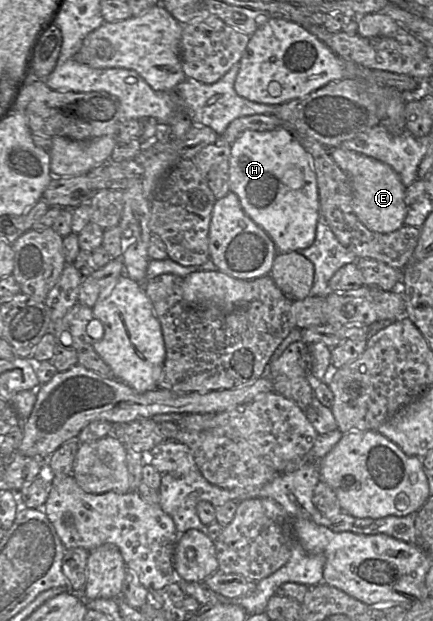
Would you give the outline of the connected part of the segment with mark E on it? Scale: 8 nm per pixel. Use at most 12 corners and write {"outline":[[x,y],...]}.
{"outline":[[340,147],[352,207],[369,230],[404,225],[409,206],[388,164]]}

